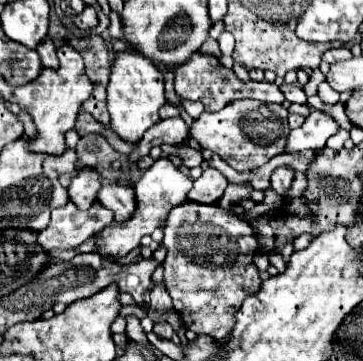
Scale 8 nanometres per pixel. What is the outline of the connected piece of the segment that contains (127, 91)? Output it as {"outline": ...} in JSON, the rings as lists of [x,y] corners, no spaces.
{"outline":[[[128,51],[116,53],[106,91],[108,91],[108,113],[110,113],[112,131],[124,141],[138,143],[144,131],[148,131],[154,123],[160,121],[158,109],[166,103],[164,77],[150,59],[142,59],[142,55],[128,53]]]}

